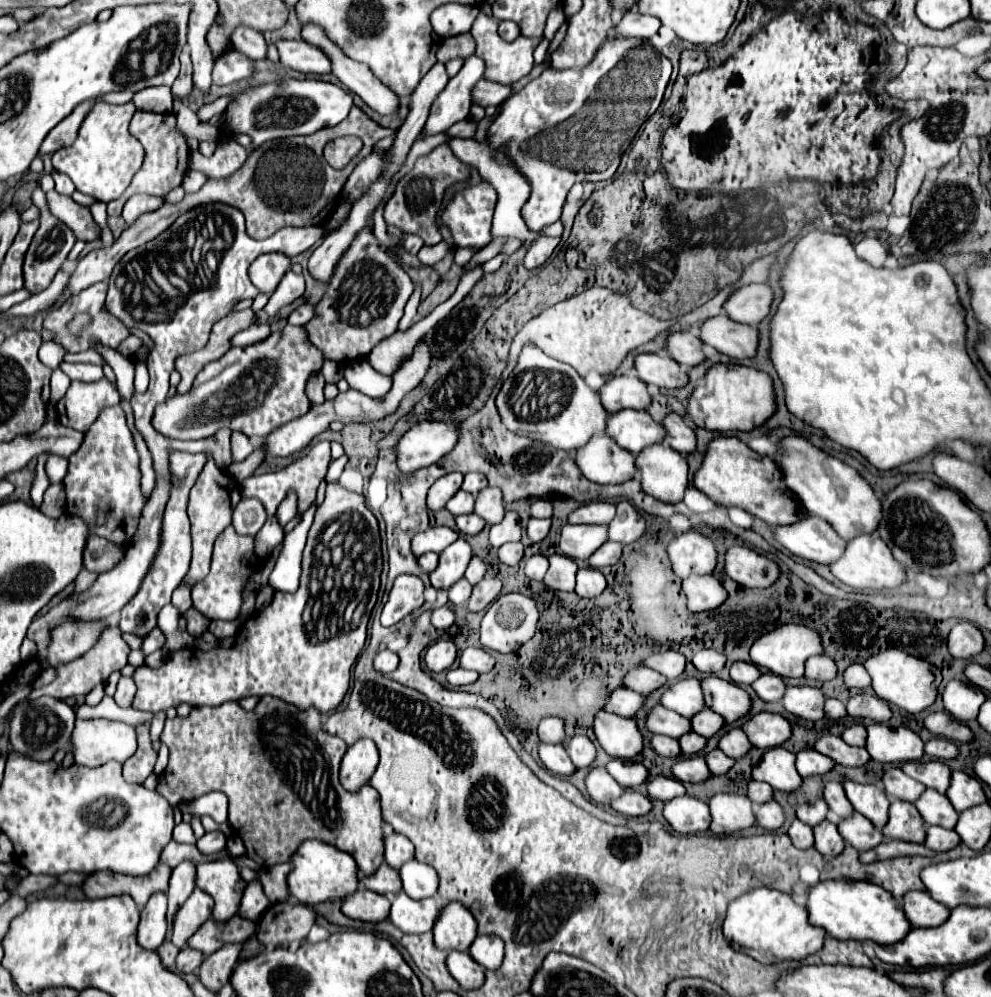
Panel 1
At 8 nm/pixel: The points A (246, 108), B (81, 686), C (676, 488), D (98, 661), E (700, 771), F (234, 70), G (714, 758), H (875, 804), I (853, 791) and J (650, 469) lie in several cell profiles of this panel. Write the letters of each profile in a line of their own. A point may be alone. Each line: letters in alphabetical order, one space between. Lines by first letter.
A
B D
C J
E
F
G
H I

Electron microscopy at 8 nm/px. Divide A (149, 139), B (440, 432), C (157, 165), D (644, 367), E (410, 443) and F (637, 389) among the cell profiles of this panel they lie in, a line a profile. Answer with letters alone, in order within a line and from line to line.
A C
B E
D
F

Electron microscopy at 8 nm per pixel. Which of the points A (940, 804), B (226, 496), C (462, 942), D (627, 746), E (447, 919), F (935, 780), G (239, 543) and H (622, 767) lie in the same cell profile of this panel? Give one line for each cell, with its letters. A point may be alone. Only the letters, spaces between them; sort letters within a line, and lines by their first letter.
A
B
C E
D
F
G
H

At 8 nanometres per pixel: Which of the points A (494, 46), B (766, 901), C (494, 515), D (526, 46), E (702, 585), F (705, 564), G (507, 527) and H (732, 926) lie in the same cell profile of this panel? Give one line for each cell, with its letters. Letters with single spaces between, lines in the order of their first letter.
A D
B H
C
E
F
G

